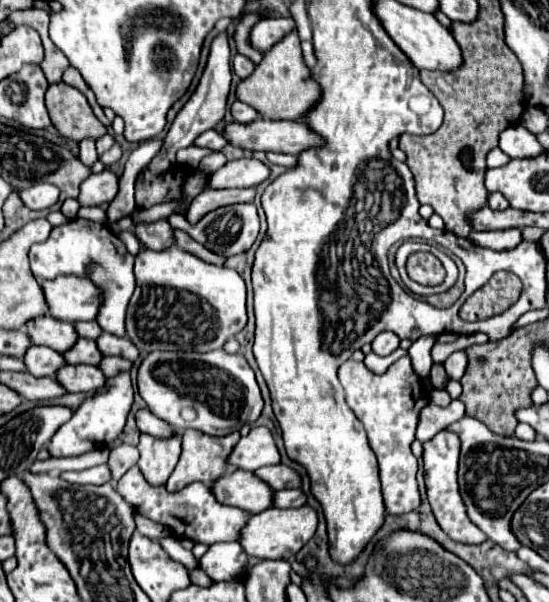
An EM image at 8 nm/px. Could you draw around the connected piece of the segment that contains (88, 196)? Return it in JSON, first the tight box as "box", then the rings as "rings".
{"box":[78,169,120,205],"rings":[[[104,169],[102,173],[88,177],[80,185],[80,197],[78,197],[80,205],[110,203],[118,193],[118,183],[120,183],[120,177],[110,169]]]}

